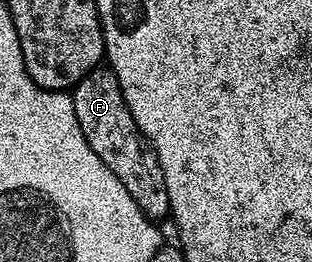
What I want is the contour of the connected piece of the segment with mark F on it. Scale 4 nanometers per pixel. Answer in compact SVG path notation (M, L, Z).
M100 67L86 73L73 87L71 98L73 111L77 111L77 123L81 123L85 139L89 147L93 147L97 159L125 183L125 191L137 199L137 207L141 207L143 214L152 219L166 218L171 208L169 191L165 191L165 175L147 137L137 123L133 123L133 115L125 103L115 72L109 67Z

